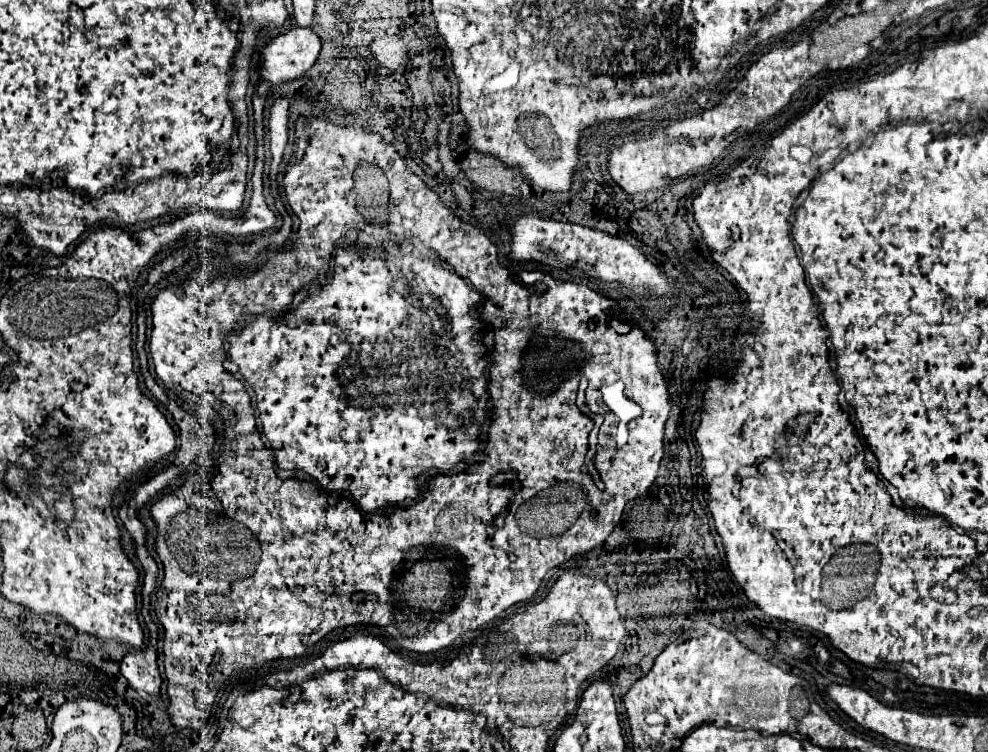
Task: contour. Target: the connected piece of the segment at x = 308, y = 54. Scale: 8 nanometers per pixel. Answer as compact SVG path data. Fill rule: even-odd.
M293 27L269 39L261 49L259 73L269 83L289 83L313 67L321 41L311 27Z

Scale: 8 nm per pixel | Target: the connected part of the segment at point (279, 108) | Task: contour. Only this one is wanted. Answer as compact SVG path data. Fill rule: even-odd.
M285 97L275 99L269 111L269 137L271 137L271 169L277 169L287 145L287 123L289 123L289 101Z

